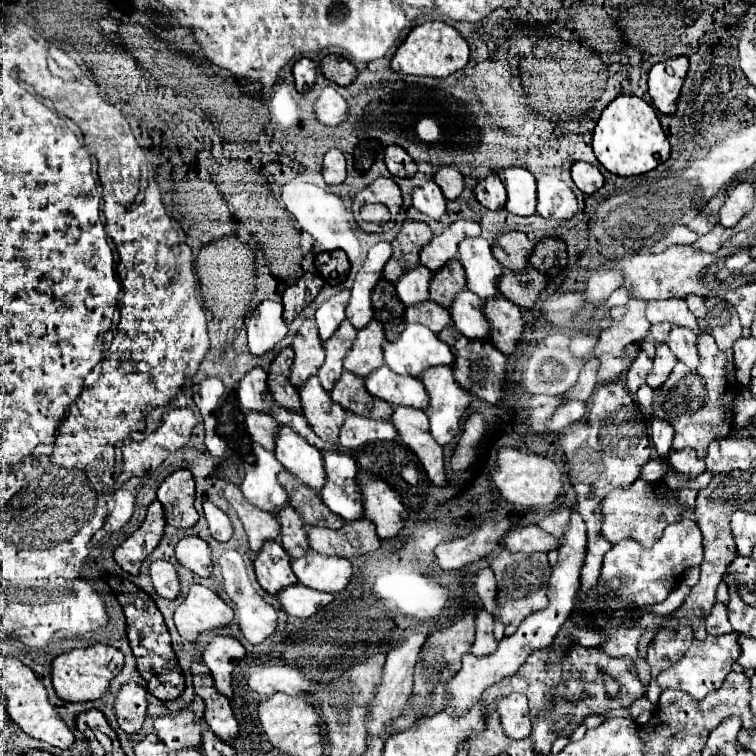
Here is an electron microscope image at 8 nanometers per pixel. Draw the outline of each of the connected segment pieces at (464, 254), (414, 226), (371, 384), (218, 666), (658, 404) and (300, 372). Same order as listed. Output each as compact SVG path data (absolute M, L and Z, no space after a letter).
M466 238L458 246L458 260L466 270L468 290L484 302L500 296L498 278L504 274L502 264L492 256L492 246L486 238Z
M412 220L404 222L400 236L396 236L392 242L394 254L388 260L388 264L384 266L384 278L394 284L394 282L398 282L398 278L402 274L406 274L414 266L418 266L420 250L422 250L422 246L430 244L430 238L432 238L432 232L430 232L428 224L412 222Z
M388 366L378 368L366 378L366 388L372 396L392 404L392 406L410 406L426 410L426 390L418 378L406 378L394 374Z
M216 636L204 650L202 662L210 668L216 690L224 696L232 696L232 672L236 662L246 656L246 648L230 636Z
M710 334L698 338L698 354L700 354L700 366L696 370L690 370L686 364L678 362L670 378L658 390L654 390L654 416L674 426L676 430L672 442L674 450L690 446L698 452L700 458L704 458L708 444L712 440L724 438L732 428L732 422L726 418L724 396L728 392L734 394L738 382L734 376L732 350L720 350Z
M304 320L302 328L298 330L294 344L292 344L296 356L292 364L290 382L294 388L302 388L302 384L318 372L318 368L324 362L324 346L318 336L318 328L314 320Z

